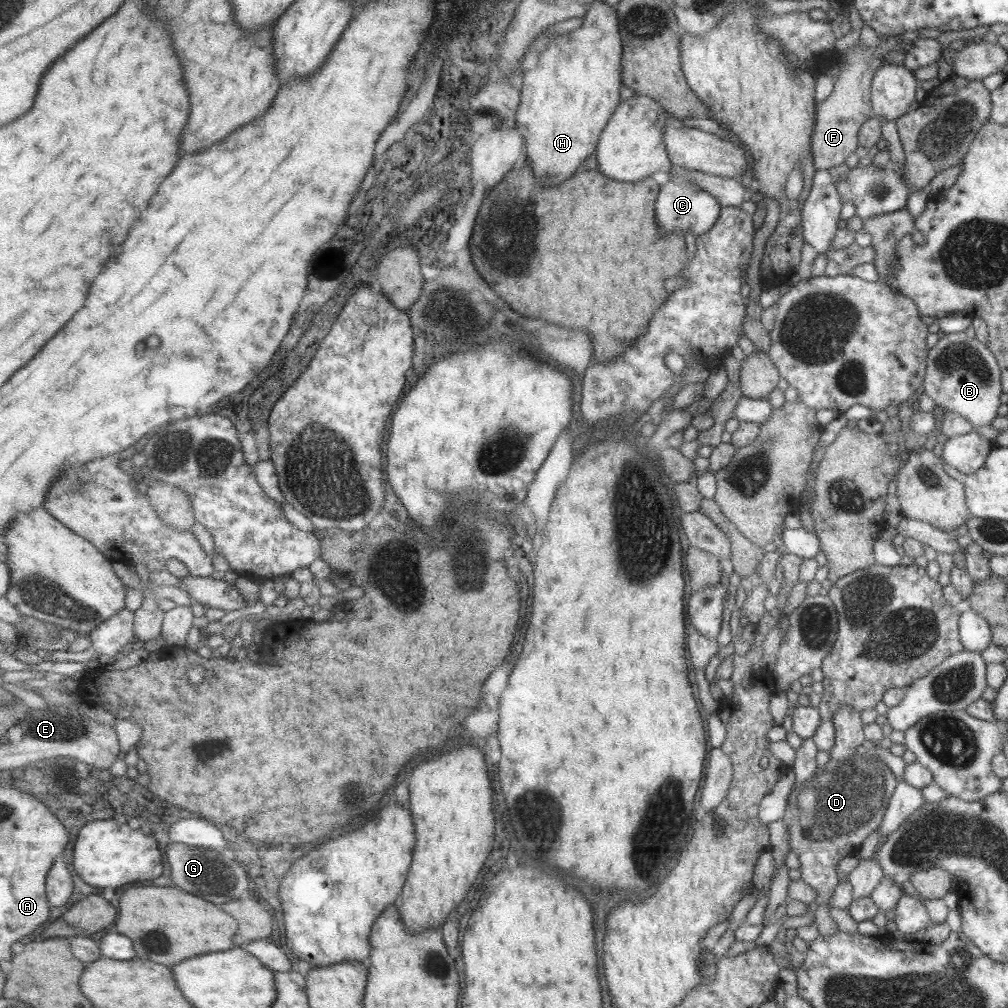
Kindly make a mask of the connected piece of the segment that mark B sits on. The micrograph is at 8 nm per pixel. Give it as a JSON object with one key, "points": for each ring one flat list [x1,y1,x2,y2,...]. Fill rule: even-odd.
{"points":[[965,331,945,333,937,342,928,349,926,354,926,367,921,386,924,392,935,405,943,408,944,411,951,411,960,414,973,428,991,426,993,418,997,415,1000,387,1000,368,993,353,977,339,970,338]]}

